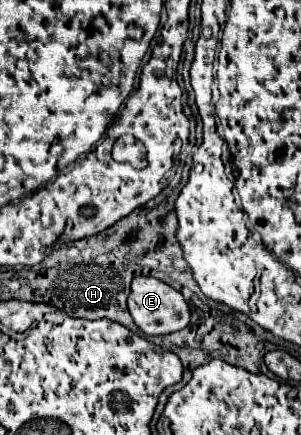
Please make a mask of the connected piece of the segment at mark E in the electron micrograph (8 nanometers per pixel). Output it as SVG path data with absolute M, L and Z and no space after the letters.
M136 276L132 280L132 290L128 296L128 312L134 320L134 324L146 334L146 336L162 336L170 332L178 332L188 326L190 322L190 308L184 300L184 296L174 290L172 286L164 284L158 278L152 276Z

